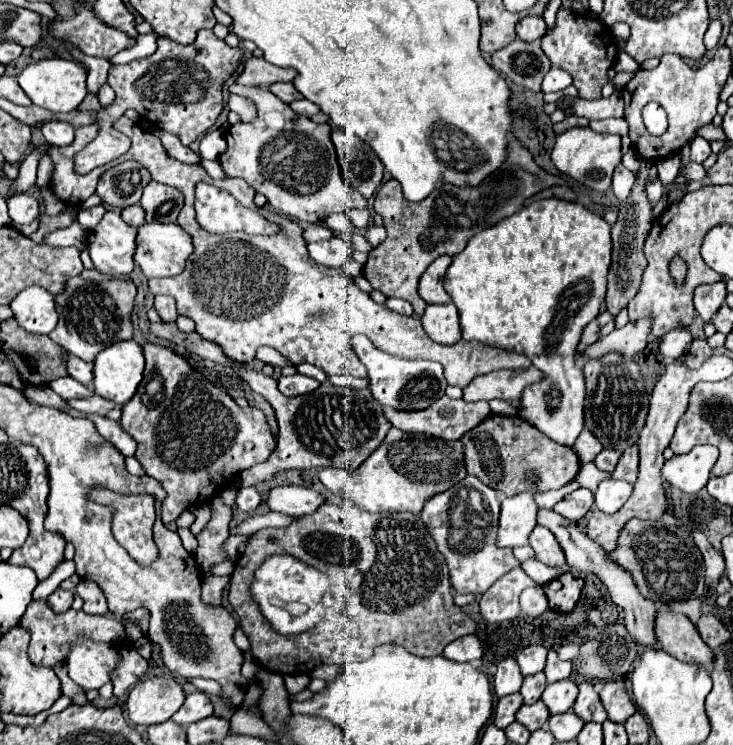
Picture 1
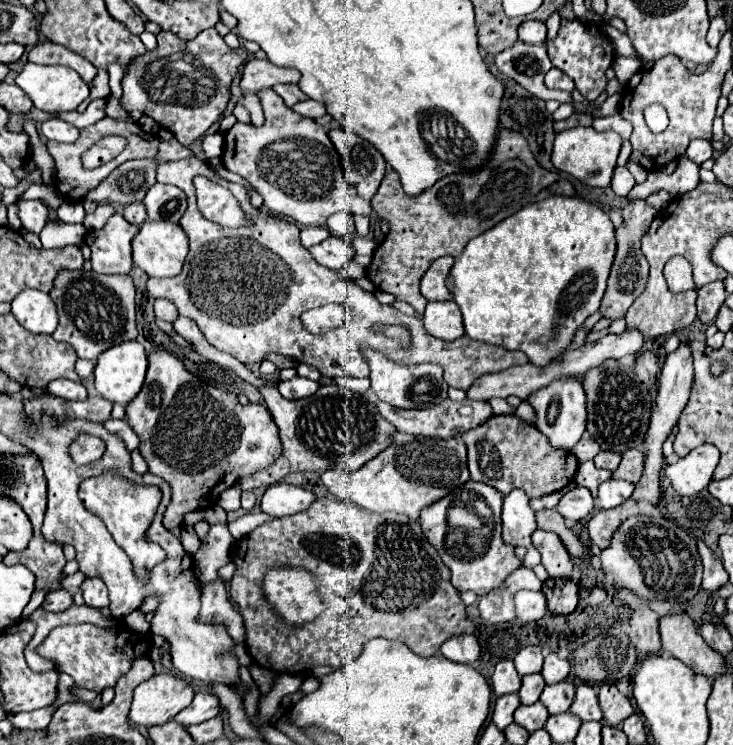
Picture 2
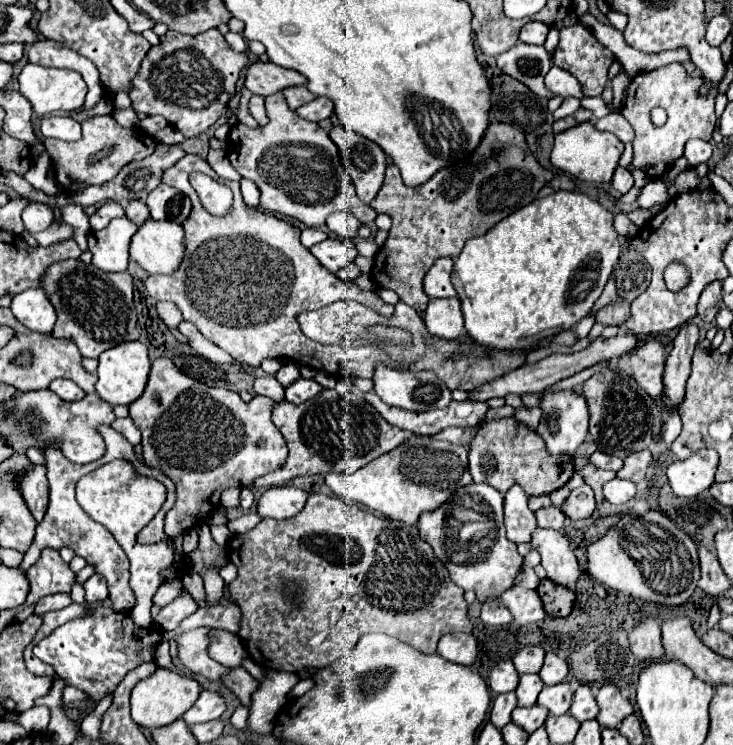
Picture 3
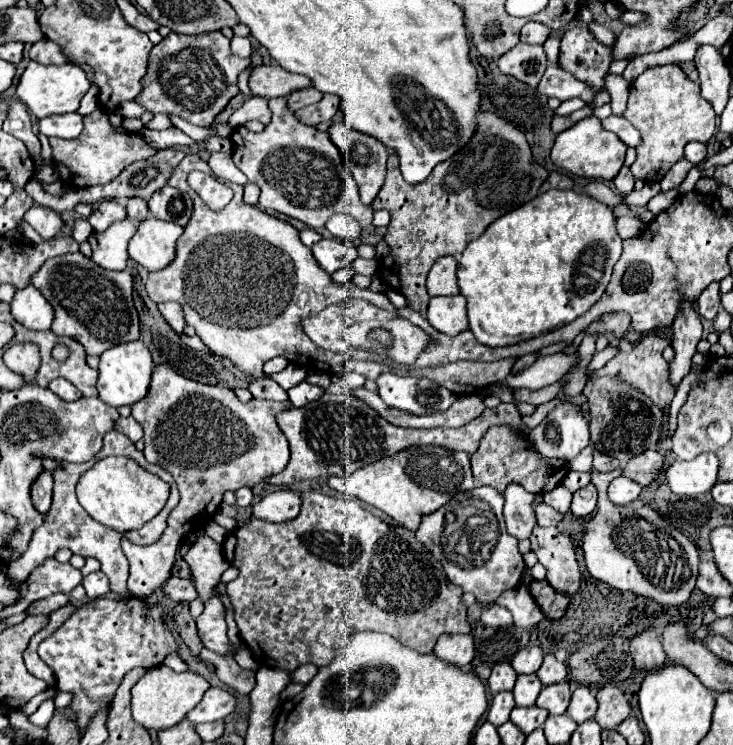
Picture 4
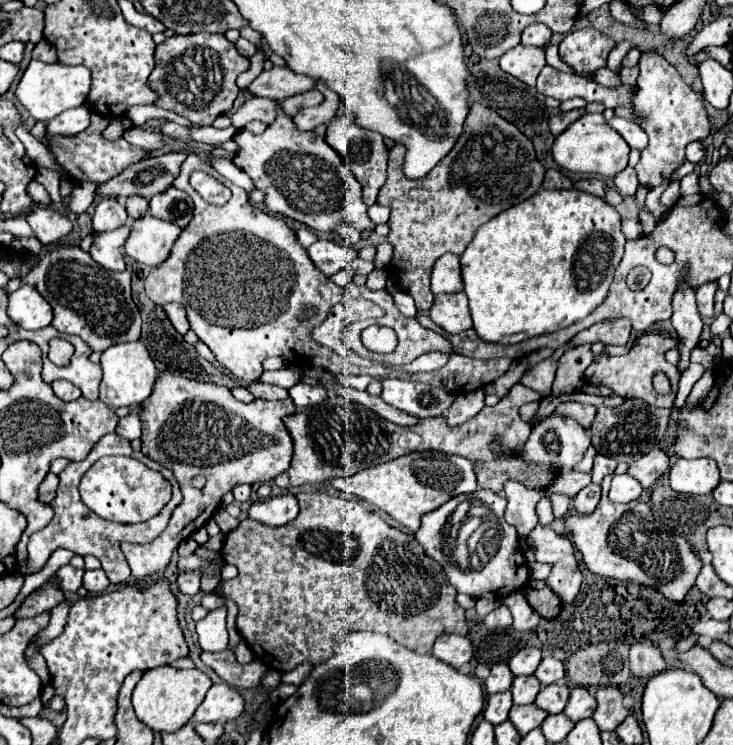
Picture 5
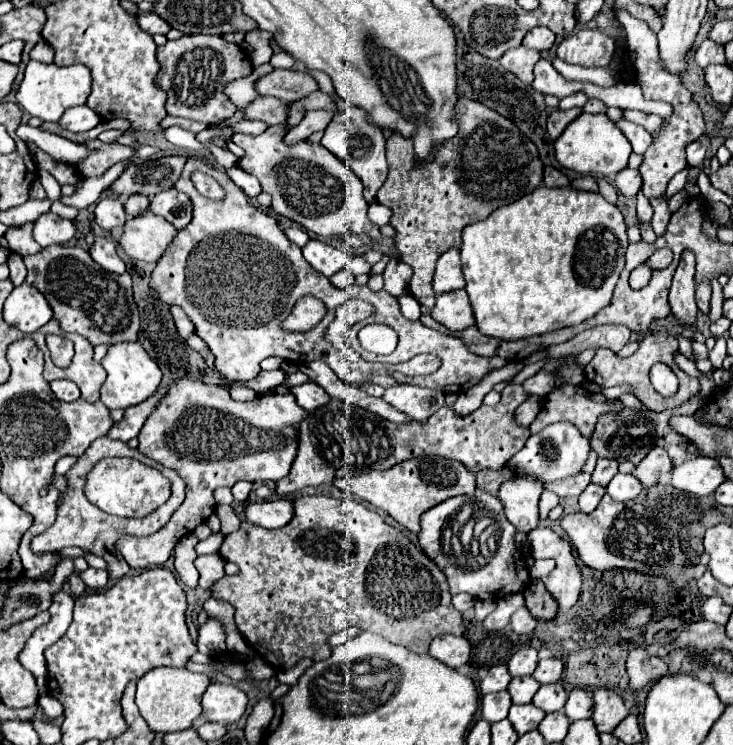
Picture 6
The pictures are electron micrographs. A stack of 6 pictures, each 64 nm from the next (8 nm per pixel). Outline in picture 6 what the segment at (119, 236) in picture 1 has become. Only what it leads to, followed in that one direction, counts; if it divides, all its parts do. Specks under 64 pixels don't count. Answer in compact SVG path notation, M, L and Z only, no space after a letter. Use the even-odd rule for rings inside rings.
M96 238L96 242L90 248L90 256L96 264L100 264L104 270L114 274L124 274L124 262L116 254L116 242L112 238Z

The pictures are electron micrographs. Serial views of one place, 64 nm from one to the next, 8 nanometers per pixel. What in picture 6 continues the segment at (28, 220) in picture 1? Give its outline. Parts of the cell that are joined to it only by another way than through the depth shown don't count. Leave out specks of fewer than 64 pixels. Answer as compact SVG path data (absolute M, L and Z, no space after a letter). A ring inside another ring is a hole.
M54 212L42 214L34 222L34 240L42 248L52 246L52 244L66 244L74 238L74 234L76 234L76 226L70 220L56 216Z

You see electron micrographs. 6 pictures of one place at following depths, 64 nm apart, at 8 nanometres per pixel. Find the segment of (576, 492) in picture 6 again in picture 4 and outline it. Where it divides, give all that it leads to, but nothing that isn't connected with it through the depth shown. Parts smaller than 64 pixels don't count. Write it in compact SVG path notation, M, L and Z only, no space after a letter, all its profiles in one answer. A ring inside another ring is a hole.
M568 472L564 476L564 482L560 482L560 486L568 488L570 492L576 492L576 490L584 488L586 484L590 484L590 474L586 474L586 472Z

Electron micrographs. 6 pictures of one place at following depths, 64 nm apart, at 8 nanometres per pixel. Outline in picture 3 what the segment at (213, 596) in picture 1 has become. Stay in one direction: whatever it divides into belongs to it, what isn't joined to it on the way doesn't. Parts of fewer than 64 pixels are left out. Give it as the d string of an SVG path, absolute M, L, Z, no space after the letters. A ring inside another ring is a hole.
M222 598L216 608L200 608L192 616L184 618L178 629L172 633L164 633L162 642L176 638L186 630L194 630L200 626L220 626L232 634L238 632L238 620L240 620L240 610L238 606L232 606L232 600Z

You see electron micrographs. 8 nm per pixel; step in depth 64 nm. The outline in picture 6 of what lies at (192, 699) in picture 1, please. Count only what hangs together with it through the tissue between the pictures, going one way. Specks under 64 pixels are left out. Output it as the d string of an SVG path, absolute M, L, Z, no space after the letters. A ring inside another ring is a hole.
M210 684L202 696L202 716L208 722L222 722L222 724L234 724L242 718L248 704L248 696L232 686L232 684Z

